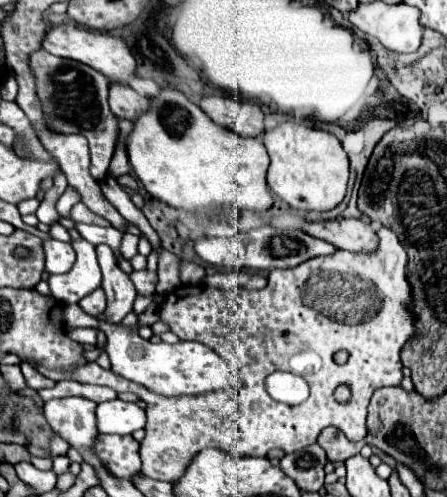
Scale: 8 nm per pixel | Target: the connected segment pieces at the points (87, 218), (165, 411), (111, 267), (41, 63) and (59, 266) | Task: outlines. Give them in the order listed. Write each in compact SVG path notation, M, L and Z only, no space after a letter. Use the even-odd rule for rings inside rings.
M77 203L71 207L71 219L77 221L77 223L89 223L89 225L101 225L101 227L107 227L109 221L105 221L103 217L97 217L91 213L91 209L87 209L85 203Z
M379 227L377 235L379 247L373 255L345 253L337 249L333 255L309 259L299 267L271 271L267 287L261 291L221 291L203 285L181 285L167 293L161 305L161 321L165 321L169 331L179 335L183 341L199 341L211 347L223 359L229 374L227 387L223 391L205 393L201 397L161 397L157 393L149 393L149 389L143 385L117 377L117 373L103 369L97 363L87 363L73 373L49 371L43 367L37 367L37 371L53 381L75 379L79 383L107 385L115 391L137 391L137 395L147 403L145 439L141 441L141 473L159 481L177 481L191 457L207 447L225 449L227 453L233 453L233 457L265 457L275 447L293 453L315 443L321 429L329 425L341 429L351 441L361 441L367 434L366 421L373 391L401 385L403 365L399 361L399 351L409 337L413 337L417 323L411 309L413 293L407 281L407 253L391 229ZM339 349L349 351L349 361L345 365L337 365L333 361L333 355ZM273 371L289 371L303 377L311 389L309 399L295 407L273 401L263 387L263 377ZM341 383L351 387L353 397L349 403L337 403L333 399L333 389Z
M107 245L97 247L97 257L103 273L103 289L107 295L107 309L105 313L109 315L109 323L119 323L131 309L137 291L133 289L133 281L125 271L119 269L117 257Z
M45 49L33 53L31 65L37 77L37 93L43 103L47 125L55 131L85 135L91 151L91 175L95 181L103 181L119 137L117 117L111 113L107 105L109 81L101 77L101 73L97 73L95 69L81 65L77 61L55 57L51 53L45 53Z
M47 239L47 241L43 241L43 247L45 247L45 269L47 269L47 273L65 273L67 269L73 267L75 253L73 253L71 243Z

